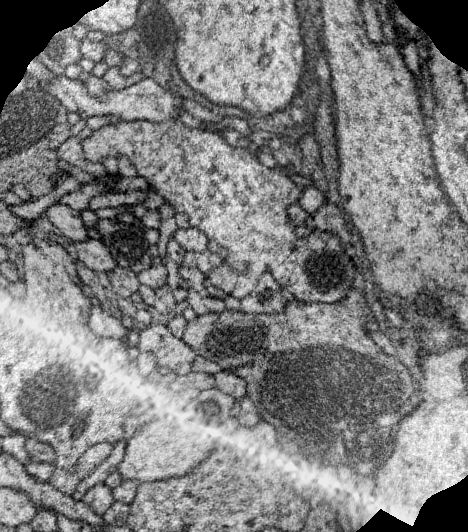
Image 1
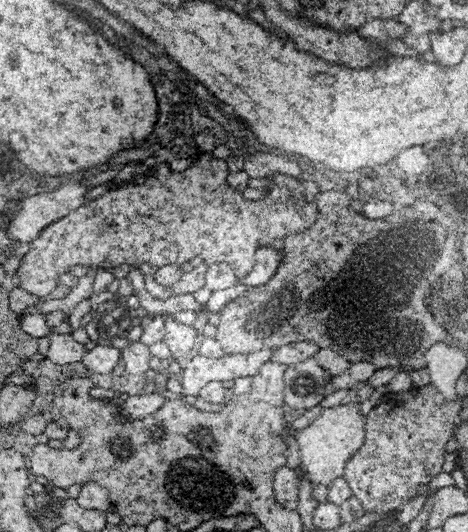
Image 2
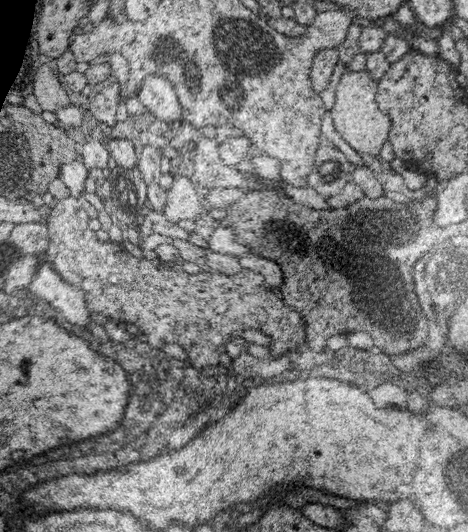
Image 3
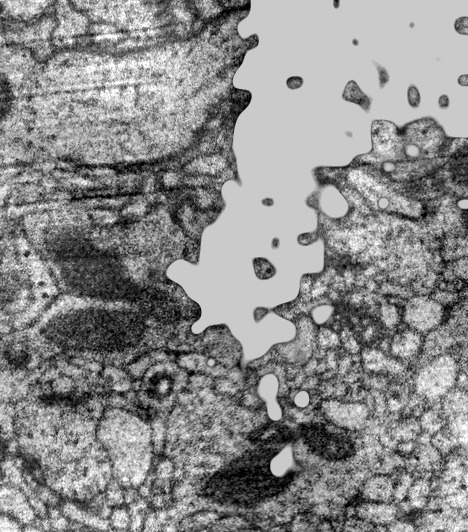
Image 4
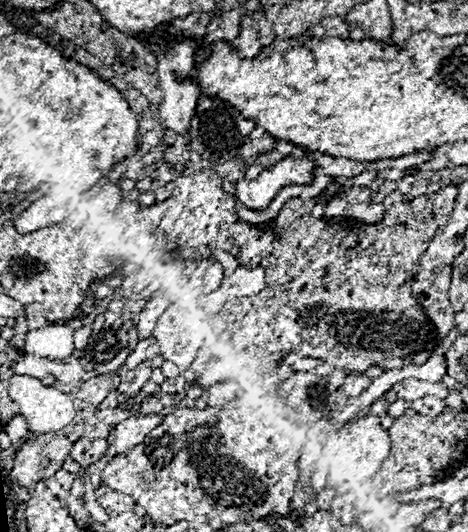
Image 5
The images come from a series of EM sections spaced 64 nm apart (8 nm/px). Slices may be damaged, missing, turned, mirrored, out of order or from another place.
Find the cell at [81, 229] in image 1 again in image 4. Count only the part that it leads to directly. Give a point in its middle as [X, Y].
[406, 344]

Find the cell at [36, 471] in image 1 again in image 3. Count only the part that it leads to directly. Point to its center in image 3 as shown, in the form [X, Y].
[304, 13]

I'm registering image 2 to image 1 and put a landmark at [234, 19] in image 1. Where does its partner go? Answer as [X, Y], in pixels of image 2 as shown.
[63, 95]

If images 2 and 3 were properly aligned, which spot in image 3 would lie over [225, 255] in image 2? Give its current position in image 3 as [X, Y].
[228, 278]

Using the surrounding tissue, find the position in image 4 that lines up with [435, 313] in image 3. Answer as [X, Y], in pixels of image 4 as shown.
[20, 251]

